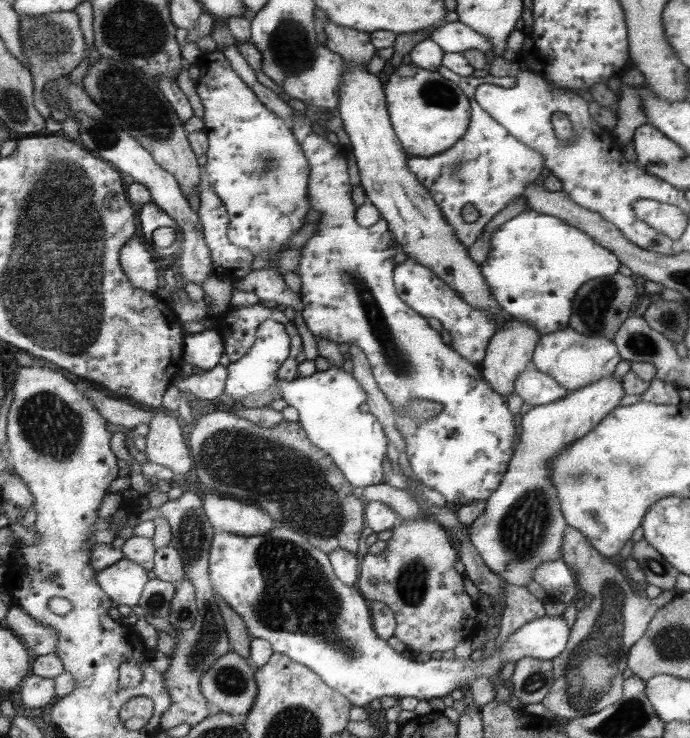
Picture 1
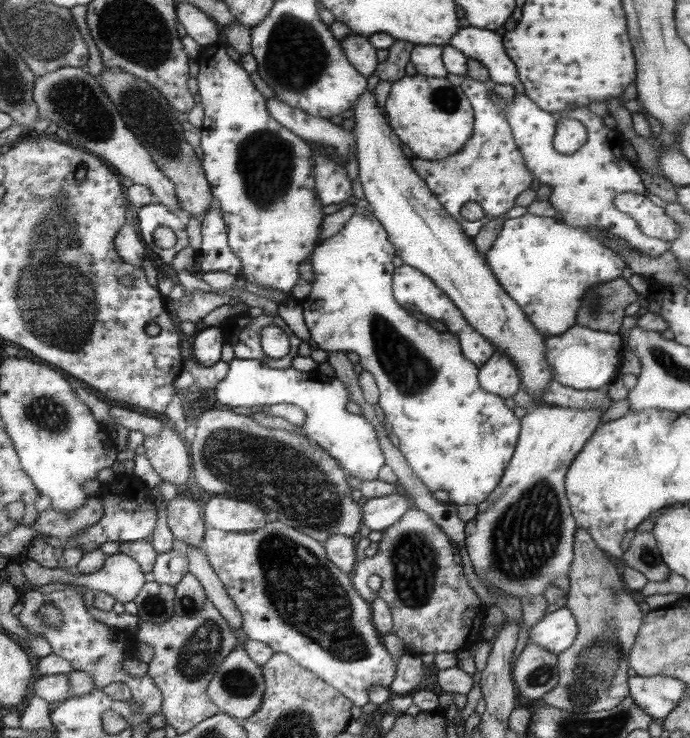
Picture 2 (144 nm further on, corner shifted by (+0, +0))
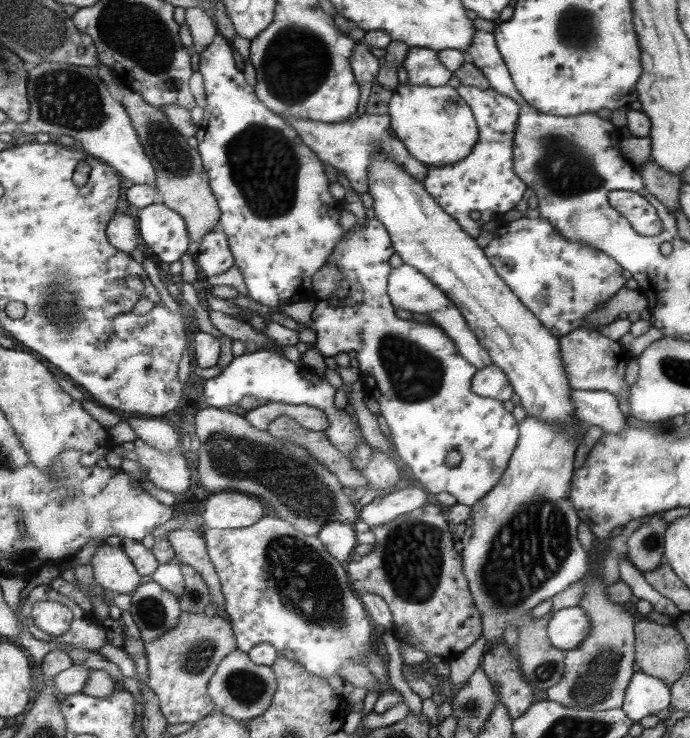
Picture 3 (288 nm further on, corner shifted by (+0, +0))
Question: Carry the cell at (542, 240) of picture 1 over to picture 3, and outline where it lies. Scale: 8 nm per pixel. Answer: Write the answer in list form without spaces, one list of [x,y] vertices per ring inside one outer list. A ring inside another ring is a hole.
[[[543,216],[513,220],[505,226],[505,230],[497,230],[495,234],[497,236],[485,246],[485,256],[513,294],[517,294],[521,304],[525,304],[525,308],[529,308],[529,312],[533,312],[557,340],[583,326],[583,318],[599,304],[613,298],[627,282],[621,276],[621,266],[611,256],[583,242],[567,242],[547,220],[543,220]]]

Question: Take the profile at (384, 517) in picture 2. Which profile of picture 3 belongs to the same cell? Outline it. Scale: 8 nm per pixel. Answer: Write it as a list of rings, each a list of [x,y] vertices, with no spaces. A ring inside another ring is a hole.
[[[403,488],[399,492],[391,492],[387,496],[375,498],[371,504],[361,508],[361,520],[375,526],[385,526],[417,508],[427,504],[427,492],[423,488]]]

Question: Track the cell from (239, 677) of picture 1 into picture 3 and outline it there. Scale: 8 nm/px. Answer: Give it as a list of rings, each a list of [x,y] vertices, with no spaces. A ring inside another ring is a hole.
[[[237,650],[231,656],[227,656],[219,666],[217,674],[209,684],[209,694],[225,716],[231,716],[239,722],[251,722],[259,716],[265,716],[265,712],[269,712],[273,698],[277,696],[277,676],[273,668],[253,664],[249,654]]]

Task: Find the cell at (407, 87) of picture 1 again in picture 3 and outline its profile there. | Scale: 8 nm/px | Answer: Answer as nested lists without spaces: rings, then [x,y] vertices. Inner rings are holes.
[[[401,84],[391,102],[391,118],[397,138],[405,142],[405,148],[409,148],[413,158],[429,168],[453,166],[465,160],[479,140],[479,128],[473,110],[461,98],[457,88],[447,84],[433,88],[425,84]]]

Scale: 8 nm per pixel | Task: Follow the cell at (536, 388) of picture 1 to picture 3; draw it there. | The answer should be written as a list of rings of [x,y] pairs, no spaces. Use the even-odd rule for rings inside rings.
[[[571,390],[571,402],[575,406],[575,416],[581,424],[599,426],[603,434],[619,434],[627,418],[617,408],[617,396],[605,390]]]

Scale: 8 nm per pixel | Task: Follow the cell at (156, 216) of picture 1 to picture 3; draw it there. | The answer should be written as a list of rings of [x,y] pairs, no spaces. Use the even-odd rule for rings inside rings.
[[[163,202],[141,210],[139,230],[143,242],[161,258],[161,262],[167,262],[169,266],[179,262],[193,242],[185,216]]]

